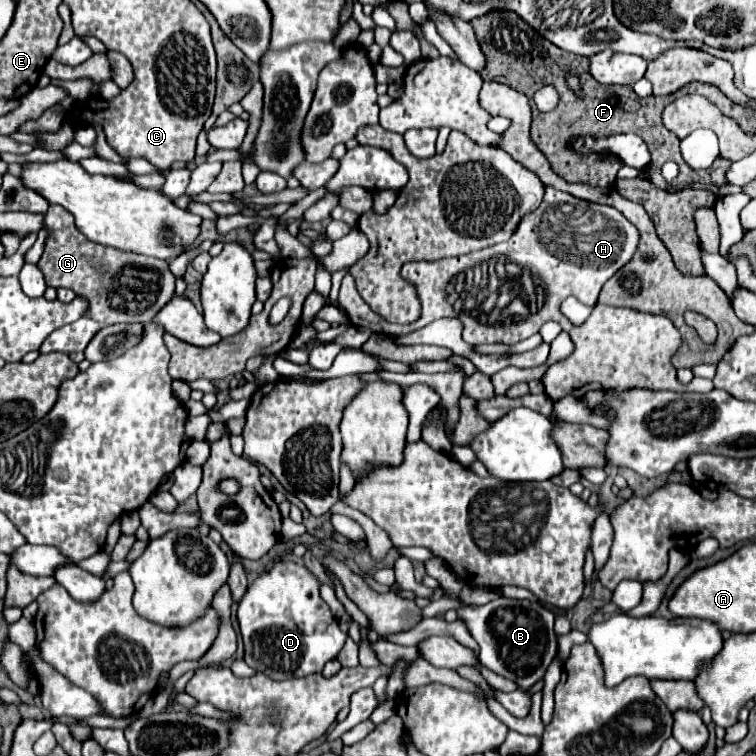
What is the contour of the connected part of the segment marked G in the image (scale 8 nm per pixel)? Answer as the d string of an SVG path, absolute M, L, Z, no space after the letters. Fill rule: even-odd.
M58 204L50 206L44 224L52 230L44 254L38 262L38 268L42 270L46 284L54 288L72 288L78 296L88 298L90 318L100 322L102 326L118 322L148 324L154 318L154 314L172 298L174 276L166 262L142 254L112 250L108 246L98 246L90 242L82 232L78 232L72 214ZM126 268L128 278L118 278L124 274Z

